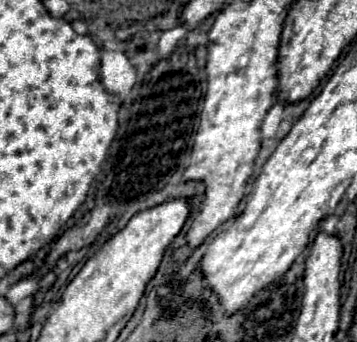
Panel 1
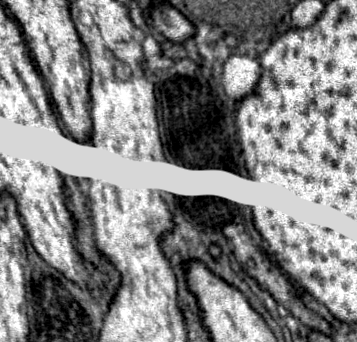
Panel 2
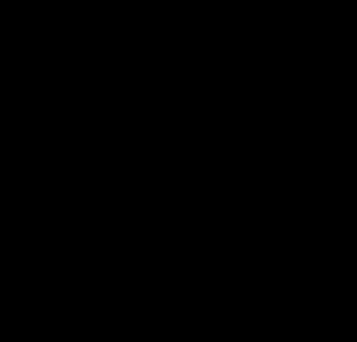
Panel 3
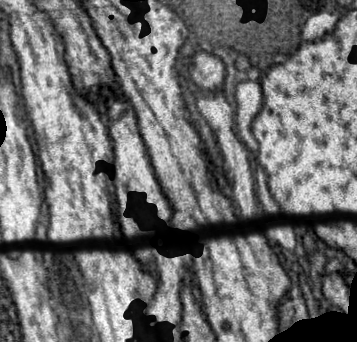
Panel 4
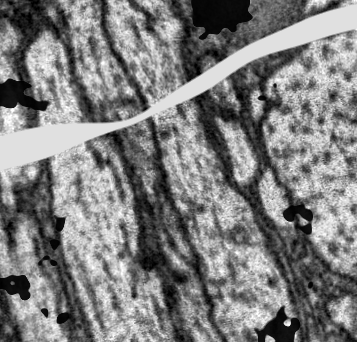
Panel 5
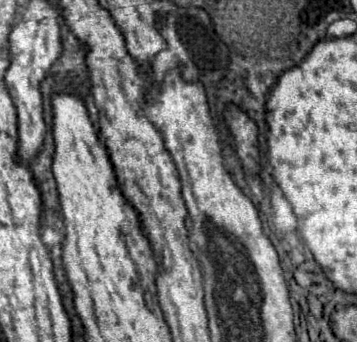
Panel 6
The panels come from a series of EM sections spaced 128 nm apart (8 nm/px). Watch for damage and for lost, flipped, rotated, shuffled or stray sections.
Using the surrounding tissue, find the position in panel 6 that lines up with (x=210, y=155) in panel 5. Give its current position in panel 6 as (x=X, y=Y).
(x=212, y=164)

